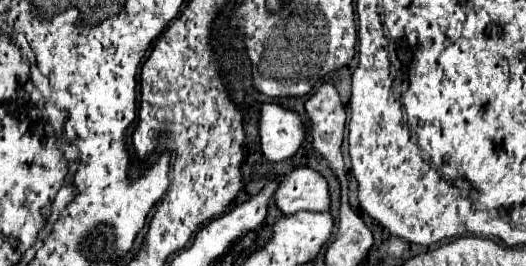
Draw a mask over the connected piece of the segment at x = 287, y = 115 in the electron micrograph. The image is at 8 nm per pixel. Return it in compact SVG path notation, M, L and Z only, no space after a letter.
M262 104L258 114L260 154L268 162L282 162L296 154L304 142L304 122L294 110L280 104Z

